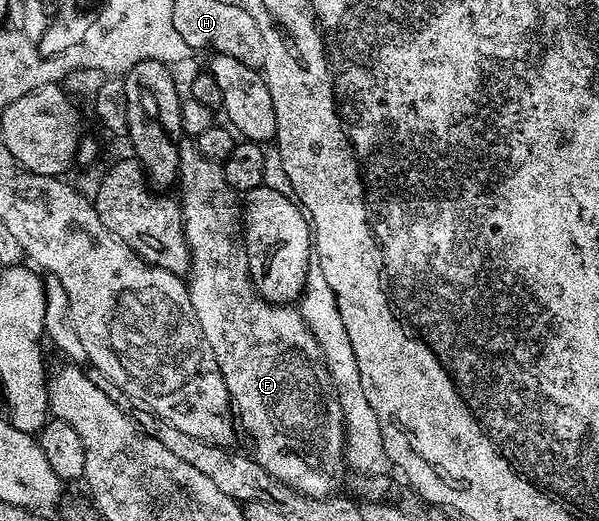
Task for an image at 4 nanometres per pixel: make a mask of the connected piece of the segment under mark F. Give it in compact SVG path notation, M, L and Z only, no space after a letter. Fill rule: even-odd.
M183 143L180 148L178 178L180 189L182 188L182 235L184 244L190 247L191 277L189 276L188 287L192 310L196 310L200 330L204 330L208 346L212 346L212 354L216 354L216 366L220 366L224 386L228 386L237 427L241 431L243 428L247 438L254 443L252 455L258 465L268 470L268 474L272 474L281 484L287 484L295 492L301 492L303 496L329 498L339 491L338 476L334 472L344 468L346 427L320 346L297 307L269 304L254 289L254 283L250 281L246 249L240 243L244 232L244 208L239 193L228 186L221 163L205 160L193 143ZM297 452L303 452L307 461L301 460ZM317 460L326 472L314 472L310 464Z

